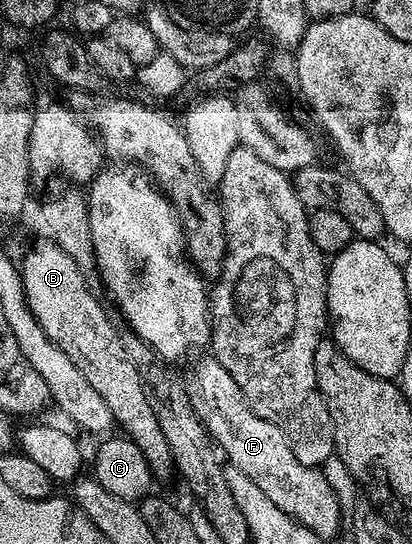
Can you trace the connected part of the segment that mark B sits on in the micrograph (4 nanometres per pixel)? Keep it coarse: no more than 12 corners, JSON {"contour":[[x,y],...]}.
{"contour":[[56,242],[19,275],[41,332],[69,356],[156,479],[172,477],[139,368]]}

